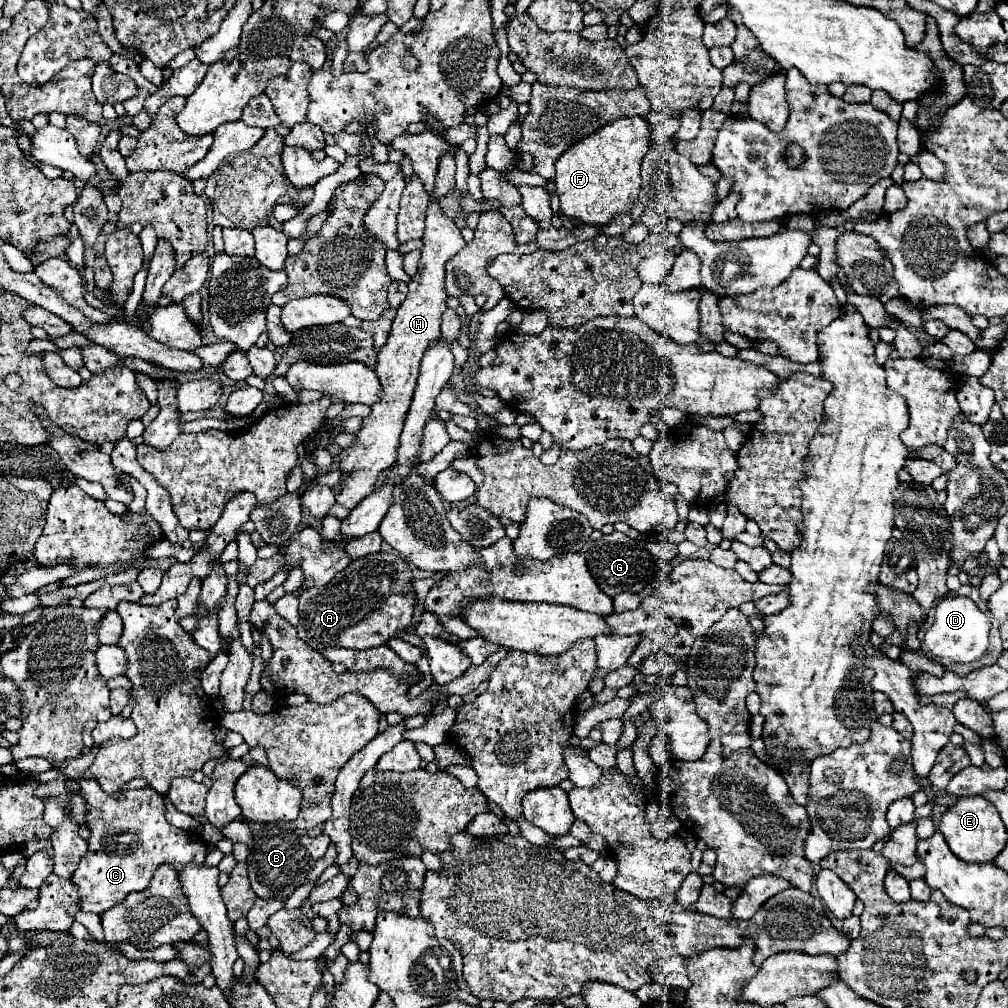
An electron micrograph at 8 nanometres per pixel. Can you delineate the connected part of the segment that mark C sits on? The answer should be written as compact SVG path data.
M79 779L81 793L87 805L85 825L91 831L87 839L87 853L79 861L71 881L79 889L81 911L105 913L121 903L129 893L143 891L155 869L169 863L173 869L183 869L187 863L205 863L205 841L199 833L189 833L173 827L165 819L163 797L153 789L129 789L115 793L115 797L101 791L95 779Z

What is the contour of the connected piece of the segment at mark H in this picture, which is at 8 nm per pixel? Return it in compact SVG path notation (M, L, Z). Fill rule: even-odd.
M445 155L439 163L439 173L435 181L435 191L431 193L431 205L427 209L427 227L423 235L423 249L421 249L421 263L417 275L409 283L407 299L401 303L397 317L393 319L389 337L383 345L383 349L377 353L377 365L375 373L381 383L381 399L371 407L369 417L363 419L363 427L355 433L355 445L341 449L339 453L339 471L343 477L343 489L337 495L337 503L329 509L327 515L333 515L337 519L347 519L351 509L365 499L377 481L377 475L385 469L389 469L395 463L397 447L399 447L399 435L403 429L403 421L407 415L407 409L411 405L411 397L415 391L415 383L419 377L419 365L423 359L423 353L429 345L437 341L441 335L441 315L447 309L445 299L445 263L457 255L465 247L465 239L461 237L461 231L449 219L443 209L439 207L437 199L441 199L453 185L455 185L455 159L451 155Z

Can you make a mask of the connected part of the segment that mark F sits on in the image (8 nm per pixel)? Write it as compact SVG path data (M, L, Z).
M625 117L607 123L605 127L597 129L597 133L591 133L591 137L585 137L583 141L575 143L567 153L563 153L563 157L559 157L559 161L555 163L557 195L563 213L587 225L607 225L621 213L629 211L641 189L639 171L641 171L641 161L649 149L649 139L651 139L651 125L643 117Z

